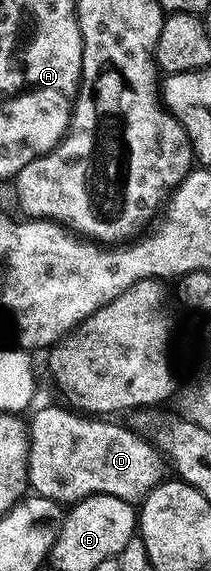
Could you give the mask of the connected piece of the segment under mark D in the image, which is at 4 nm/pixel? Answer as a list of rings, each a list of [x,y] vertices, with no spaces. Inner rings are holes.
[[[68,406],[41,407],[28,420],[29,486],[44,499],[54,499],[62,505],[72,505],[92,495],[110,495],[134,505],[140,504],[157,484],[166,478],[167,463],[162,452],[148,438],[140,439],[133,431],[105,417],[90,417]]]

